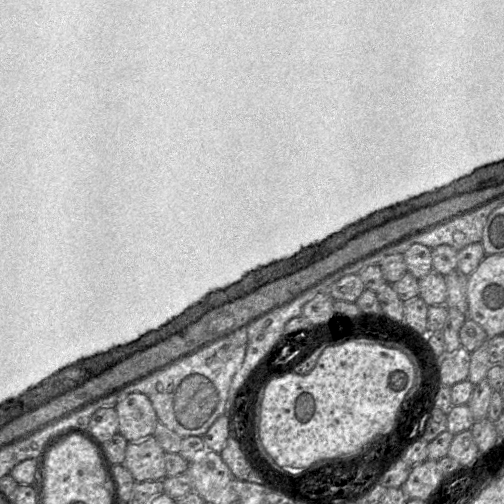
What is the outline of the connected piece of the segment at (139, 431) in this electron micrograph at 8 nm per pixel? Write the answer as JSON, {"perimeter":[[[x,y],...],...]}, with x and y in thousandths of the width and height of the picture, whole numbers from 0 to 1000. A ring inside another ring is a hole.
{"perimeter":[[[258,782],[230,808],[234,857],[254,877],[302,867],[313,827],[298,792],[286,782]]]}

